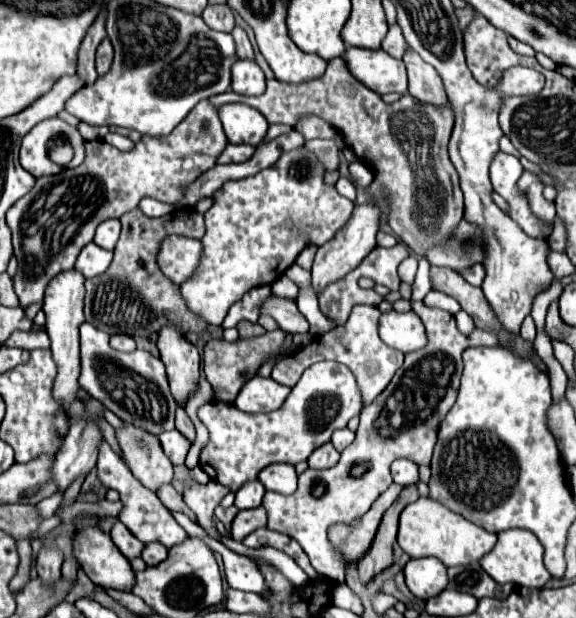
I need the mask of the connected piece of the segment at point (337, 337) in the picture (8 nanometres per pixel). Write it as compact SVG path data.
M363 304L361 306L353 306L353 312L351 312L349 320L345 322L345 326L337 326L337 328L329 330L327 334L313 338L313 342L309 346L299 348L293 354L289 354L287 358L279 360L275 364L275 368L273 368L273 372L271 372L271 378L293 388L299 382L301 374L311 364L321 362L321 360L335 360L335 362L345 364L353 372L353 376L357 380L357 386L361 390L363 404L365 406L371 404L387 388L387 384L391 382L391 378L395 376L395 372L403 364L403 352L389 348L379 338L379 334L377 334L377 320L379 320L379 316L381 316L381 312L377 310L377 306L363 306Z

